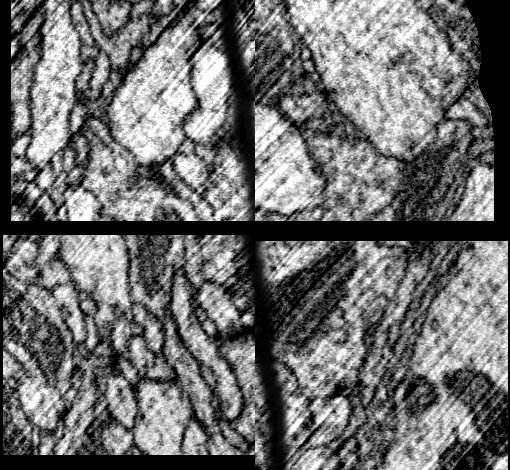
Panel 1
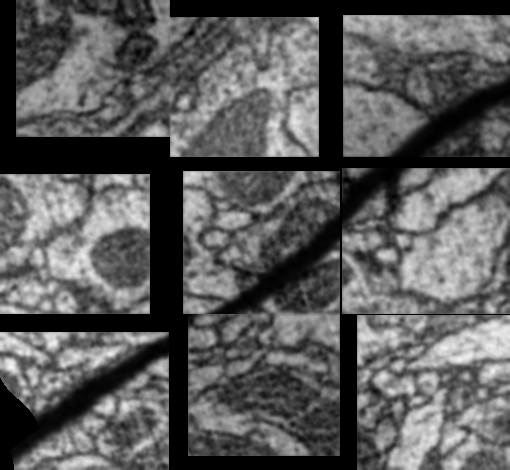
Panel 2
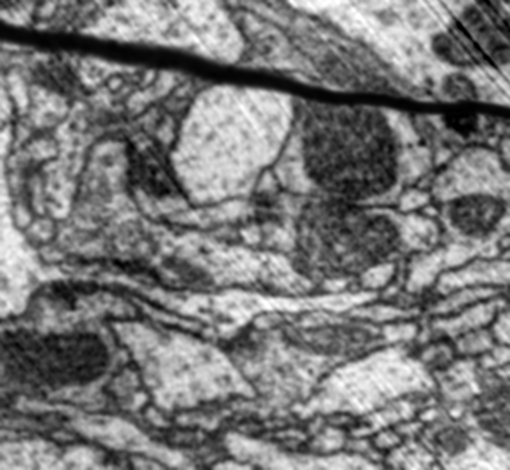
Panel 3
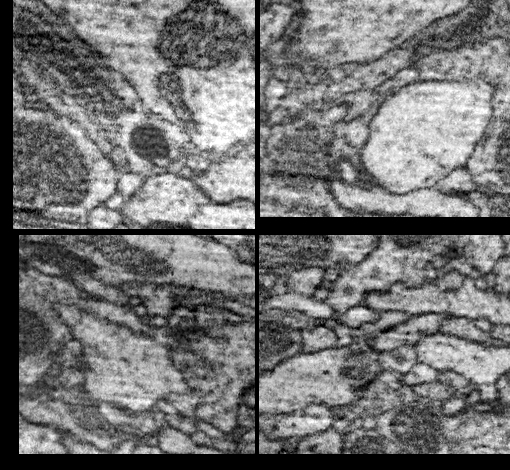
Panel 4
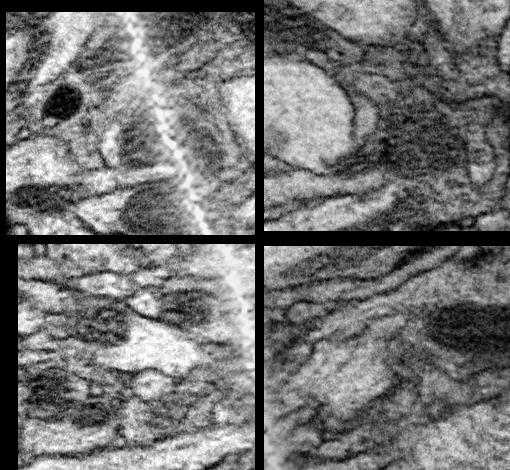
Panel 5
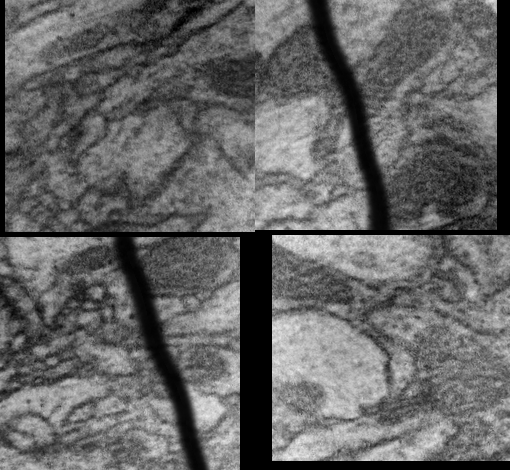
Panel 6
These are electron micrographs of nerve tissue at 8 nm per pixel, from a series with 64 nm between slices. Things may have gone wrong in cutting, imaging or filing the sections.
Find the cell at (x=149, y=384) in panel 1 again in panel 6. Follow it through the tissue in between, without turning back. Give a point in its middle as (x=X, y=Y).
(x=52, y=401)

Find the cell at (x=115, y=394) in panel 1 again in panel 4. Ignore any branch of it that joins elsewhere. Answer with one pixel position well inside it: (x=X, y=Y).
(x=421, y=375)

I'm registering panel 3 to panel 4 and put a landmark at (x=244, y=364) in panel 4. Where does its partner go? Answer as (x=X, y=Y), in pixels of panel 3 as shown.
(x=314, y=365)

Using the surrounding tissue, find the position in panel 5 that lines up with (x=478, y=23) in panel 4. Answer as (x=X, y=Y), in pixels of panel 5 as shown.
(x=243, y=20)

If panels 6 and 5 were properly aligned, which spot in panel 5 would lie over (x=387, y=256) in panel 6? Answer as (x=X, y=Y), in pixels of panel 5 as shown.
(x=365, y=11)

